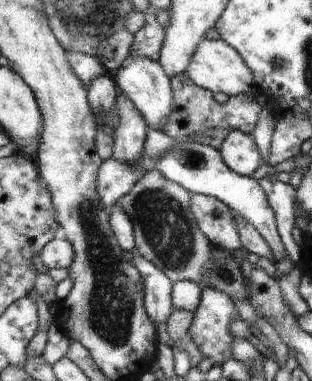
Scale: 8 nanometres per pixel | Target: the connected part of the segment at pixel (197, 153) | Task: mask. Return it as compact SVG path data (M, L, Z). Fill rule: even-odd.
M183 142L182 144L178 144L178 146L174 146L172 150L168 150L168 152L166 152L166 154L164 154L164 156L162 156L156 164L154 164L154 169L158 170L158 172L163 174L166 178L172 180L172 182L176 182L176 184L183 186L191 194L196 193L208 195L221 200L224 204L226 204L226 206L228 206L228 208L231 208L235 214L242 216L248 224L252 224L252 226L256 228L256 230L260 233L260 236L266 240L266 244L268 244L268 246L272 249L275 262L281 263L284 262L284 260L288 260L290 265L296 265L292 263L290 258L288 258L288 252L286 252L276 228L274 211L270 208L268 200L266 200L266 194L264 194L264 190L260 188L258 181L254 178L240 176L239 174L232 172L232 170L224 164L219 150L208 145L202 145L199 142Z

